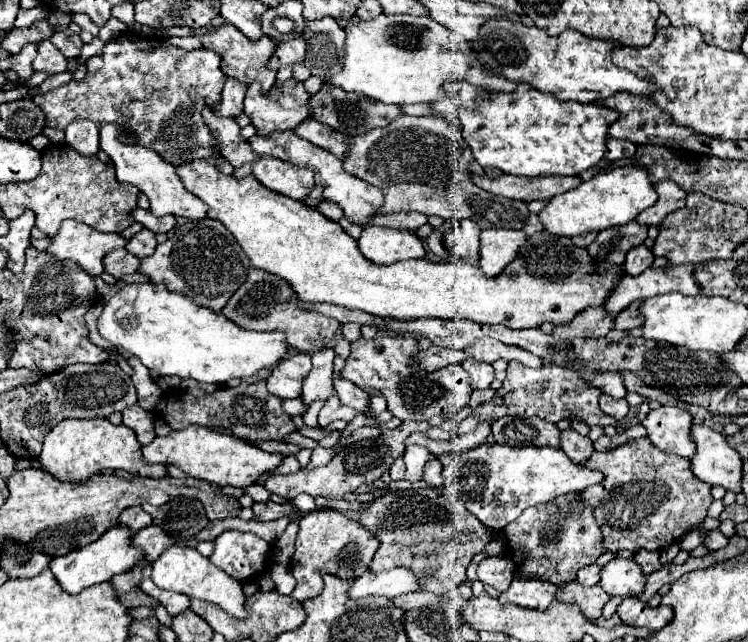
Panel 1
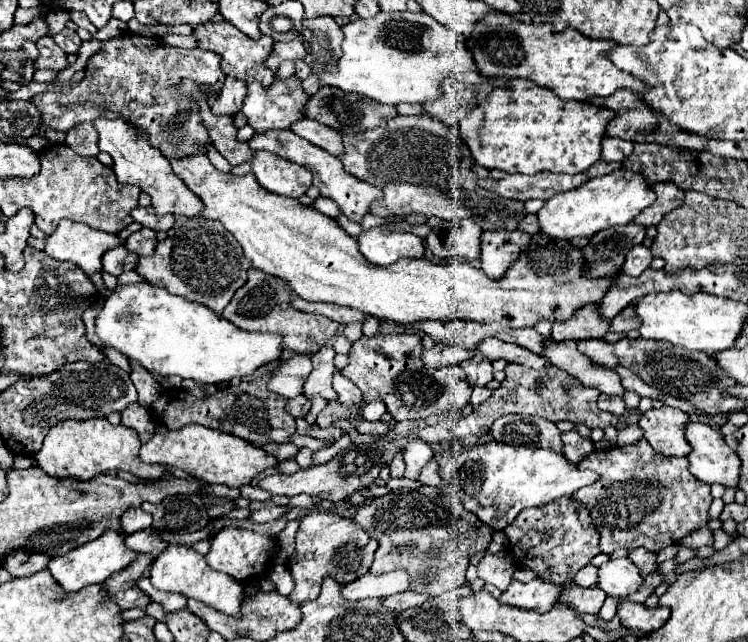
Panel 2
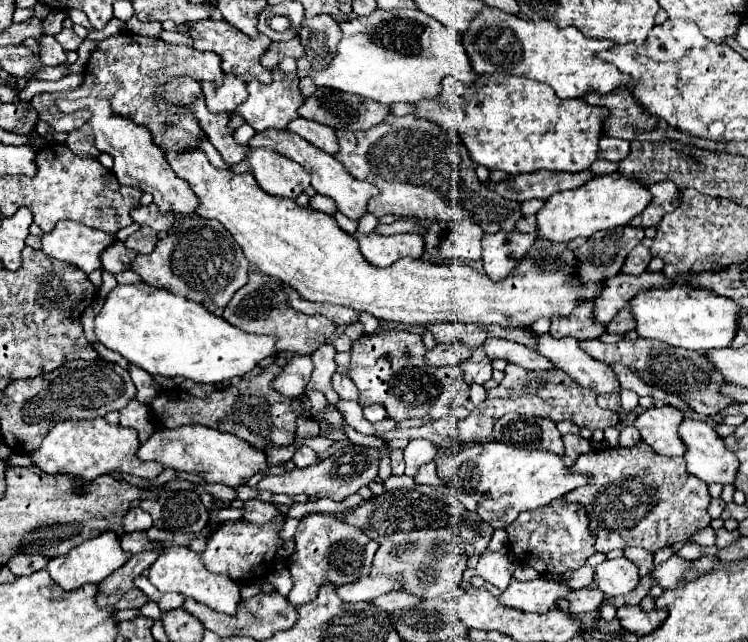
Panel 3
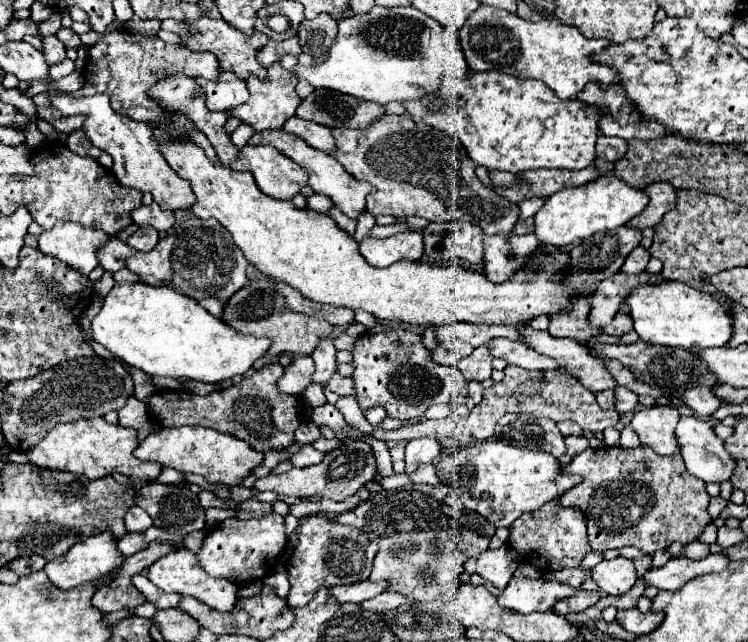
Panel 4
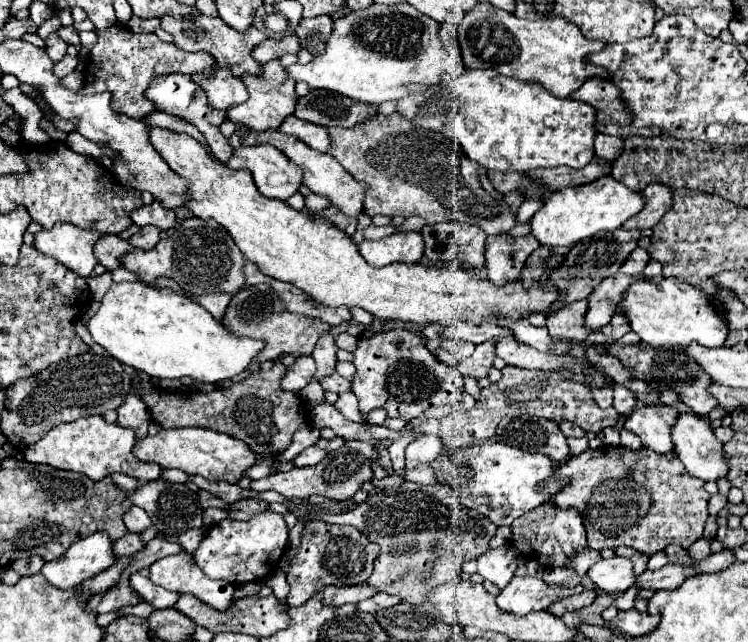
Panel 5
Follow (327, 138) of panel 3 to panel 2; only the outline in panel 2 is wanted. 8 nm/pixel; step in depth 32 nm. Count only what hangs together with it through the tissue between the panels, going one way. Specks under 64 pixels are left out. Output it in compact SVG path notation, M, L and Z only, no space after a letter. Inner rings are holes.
M300 118L296 120L290 130L302 138L306 138L308 142L312 142L314 146L334 154L334 156L340 156L342 152L342 140L340 140L340 134L330 128L330 126L324 126L316 120L308 120L308 118Z

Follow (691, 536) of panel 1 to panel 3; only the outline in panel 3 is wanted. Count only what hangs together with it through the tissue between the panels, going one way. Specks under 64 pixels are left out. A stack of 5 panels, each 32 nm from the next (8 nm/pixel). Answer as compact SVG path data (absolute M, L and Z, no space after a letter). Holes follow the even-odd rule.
M711 526L698 531L687 543L696 543L701 546L712 546L715 544L715 530Z

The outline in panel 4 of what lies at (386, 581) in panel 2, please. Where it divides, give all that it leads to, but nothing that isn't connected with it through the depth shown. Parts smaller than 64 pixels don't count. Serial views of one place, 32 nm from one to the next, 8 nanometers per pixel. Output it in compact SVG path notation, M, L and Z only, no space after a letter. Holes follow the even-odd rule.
M362 580L360 584L352 584L352 586L334 586L330 588L330 596L334 596L340 604L344 602L364 602L380 592L384 592L386 584L372 584L370 580Z

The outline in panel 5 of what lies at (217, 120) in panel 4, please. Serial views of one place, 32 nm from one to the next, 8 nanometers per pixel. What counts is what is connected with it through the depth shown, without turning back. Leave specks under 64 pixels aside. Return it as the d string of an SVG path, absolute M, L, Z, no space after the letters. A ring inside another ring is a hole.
M162 74L162 76L154 76L150 80L144 96L156 106L156 110L190 120L204 134L204 138L206 138L206 142L208 142L214 158L218 158L220 162L226 162L228 160L228 156L232 154L232 148L230 148L228 140L218 130L218 126L224 122L224 110L212 108L208 104L208 98L206 98L204 88L200 88L198 84L194 84L190 80L190 76L186 76L186 74Z

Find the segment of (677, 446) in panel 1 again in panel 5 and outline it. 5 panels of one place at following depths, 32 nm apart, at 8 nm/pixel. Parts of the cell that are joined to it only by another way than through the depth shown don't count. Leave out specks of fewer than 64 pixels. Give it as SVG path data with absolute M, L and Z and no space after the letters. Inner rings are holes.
M648 404L636 408L630 416L626 416L624 428L640 436L642 446L664 454L664 452L672 452L670 428L676 416L678 416L676 406Z

